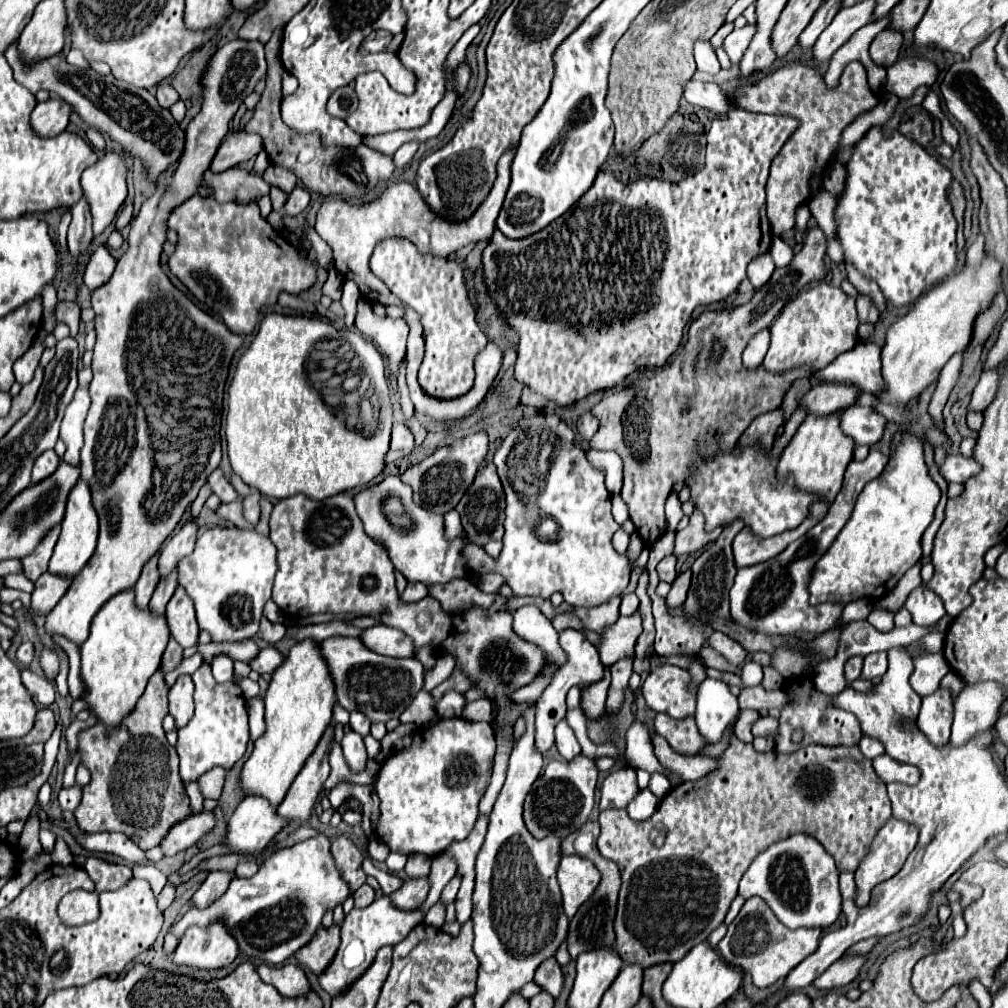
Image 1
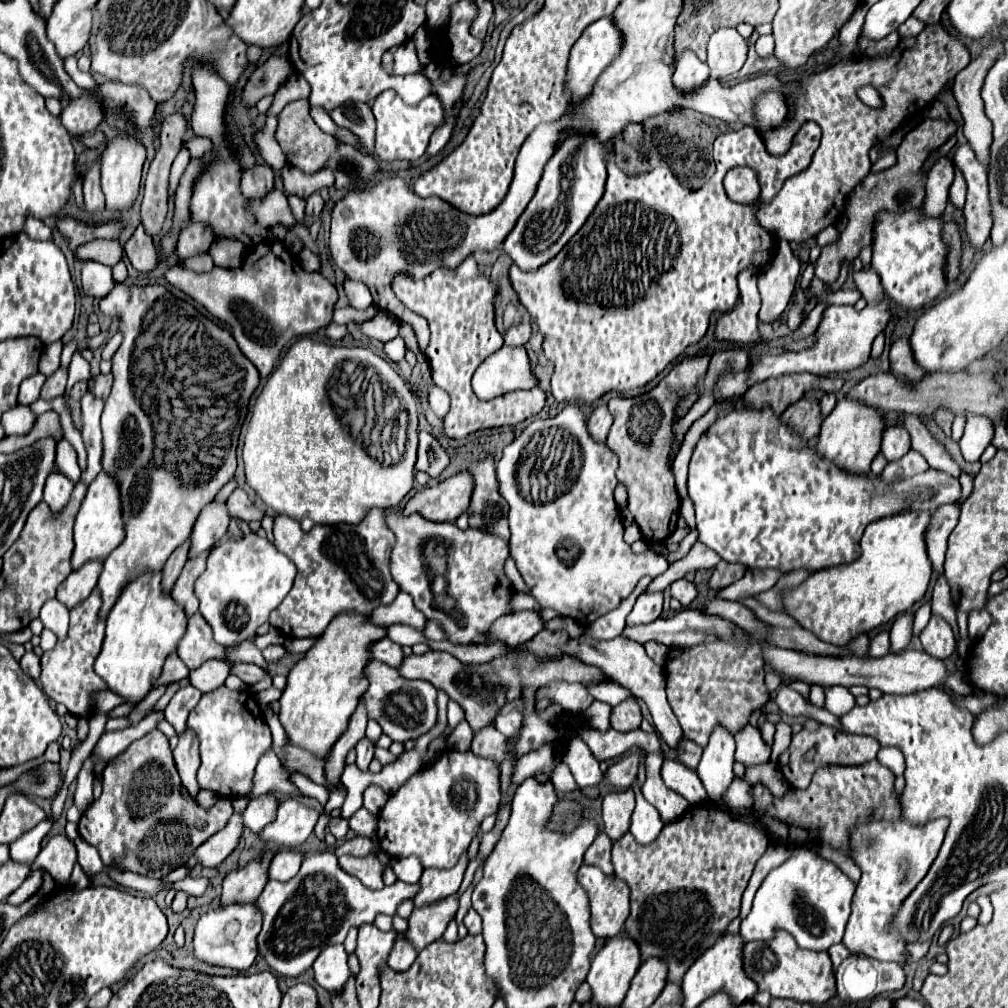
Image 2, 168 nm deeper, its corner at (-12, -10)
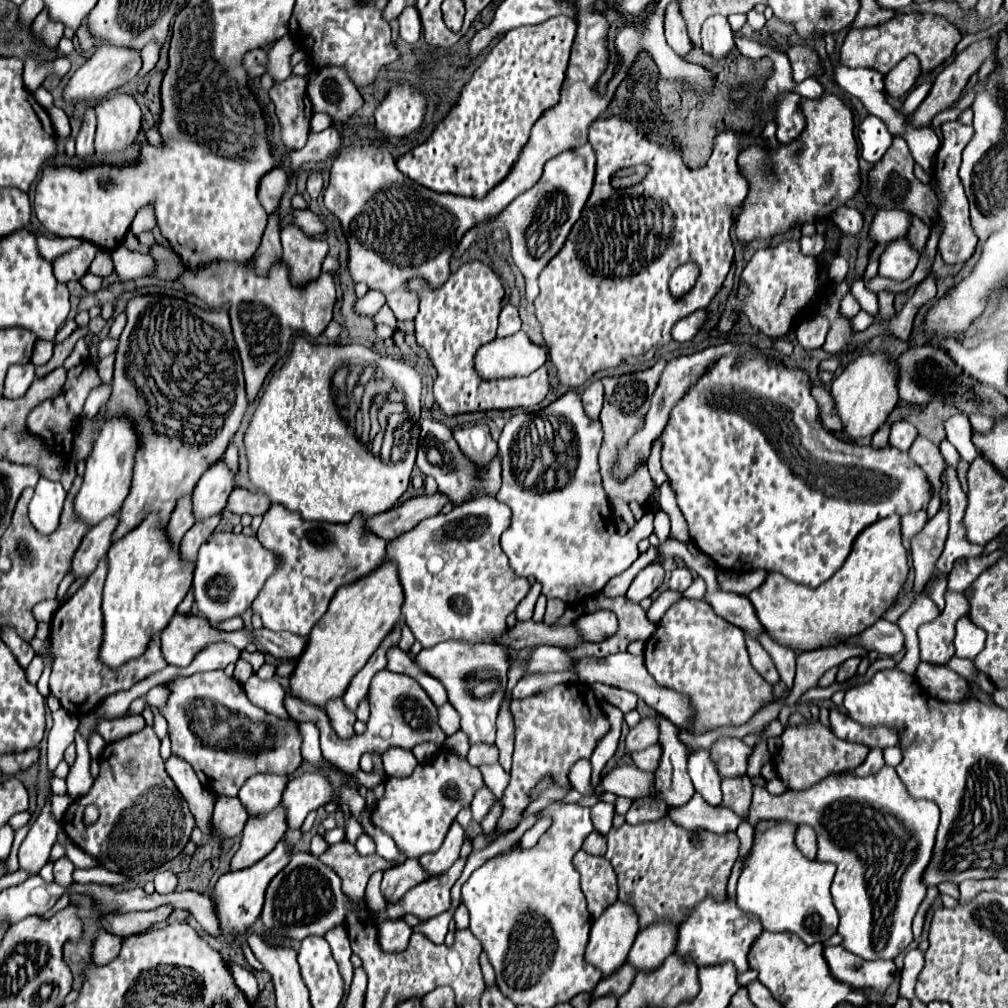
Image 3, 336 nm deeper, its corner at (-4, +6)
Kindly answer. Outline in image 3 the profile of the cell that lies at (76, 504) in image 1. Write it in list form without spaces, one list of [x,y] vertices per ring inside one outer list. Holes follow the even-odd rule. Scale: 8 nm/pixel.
[[[117,418],[117,420],[103,424],[101,434],[95,442],[95,448],[87,458],[83,486],[81,486],[79,494],[75,496],[75,516],[79,520],[83,520],[87,526],[95,526],[103,518],[113,516],[121,510],[121,506],[129,494],[135,448],[137,448],[137,436],[135,436],[133,426],[127,420]]]

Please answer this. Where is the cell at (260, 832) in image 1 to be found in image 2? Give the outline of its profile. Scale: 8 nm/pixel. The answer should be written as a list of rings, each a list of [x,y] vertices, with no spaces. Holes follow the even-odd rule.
[[[287,798],[281,802],[275,824],[269,824],[259,836],[263,840],[275,840],[285,846],[301,846],[313,832],[319,820],[319,812],[301,804],[297,798]]]

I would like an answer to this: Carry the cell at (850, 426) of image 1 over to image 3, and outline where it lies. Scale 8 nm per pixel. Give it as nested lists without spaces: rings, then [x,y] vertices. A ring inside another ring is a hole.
[[[899,420],[899,422],[893,422],[891,424],[891,430],[889,430],[889,444],[897,450],[907,450],[911,446],[911,442],[915,440],[917,436],[917,430],[913,424],[905,422],[905,420]]]

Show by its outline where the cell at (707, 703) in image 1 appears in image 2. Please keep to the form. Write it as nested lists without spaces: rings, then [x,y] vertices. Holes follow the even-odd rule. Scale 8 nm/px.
[[[715,728],[697,766],[697,776],[705,792],[713,800],[723,798],[723,794],[727,792],[729,784],[735,778],[733,754],[735,754],[735,738],[729,732],[723,732],[723,728]]]

